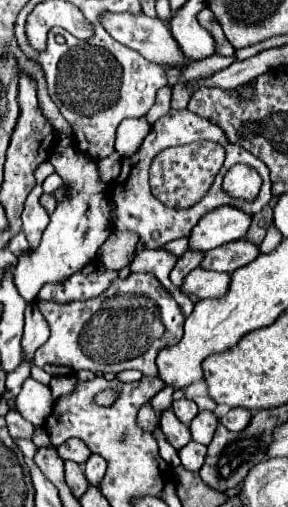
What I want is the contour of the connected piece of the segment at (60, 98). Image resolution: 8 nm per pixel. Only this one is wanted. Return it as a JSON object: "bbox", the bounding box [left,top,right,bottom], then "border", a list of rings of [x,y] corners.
{"bbox":[21,25,167,161],"border":[[[95,25],[95,35],[89,41],[71,35],[63,37],[65,49],[47,47],[43,53],[35,53],[21,45],[21,51],[43,69],[53,103],[73,127],[75,147],[99,161],[115,153],[115,131],[123,119],[147,115],[157,91],[167,85],[165,69],[117,43],[99,25]]]}

